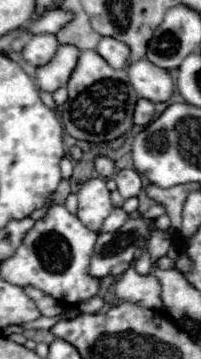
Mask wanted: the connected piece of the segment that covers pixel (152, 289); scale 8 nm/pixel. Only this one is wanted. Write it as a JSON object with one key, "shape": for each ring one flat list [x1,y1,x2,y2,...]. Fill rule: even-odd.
{"shape":[[130,267,122,277,116,279,116,295,120,301,138,303,142,307,150,307,154,311,162,309,162,283,150,275,138,275,134,267]]}

